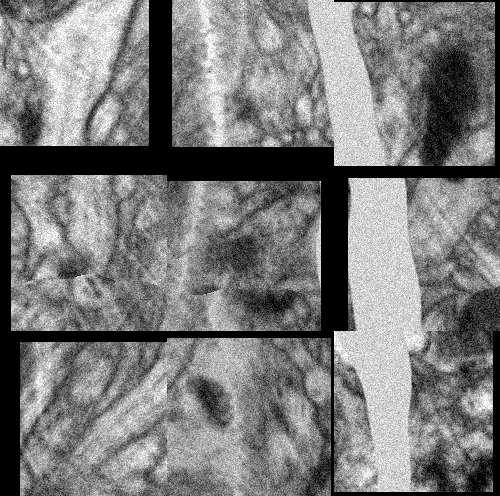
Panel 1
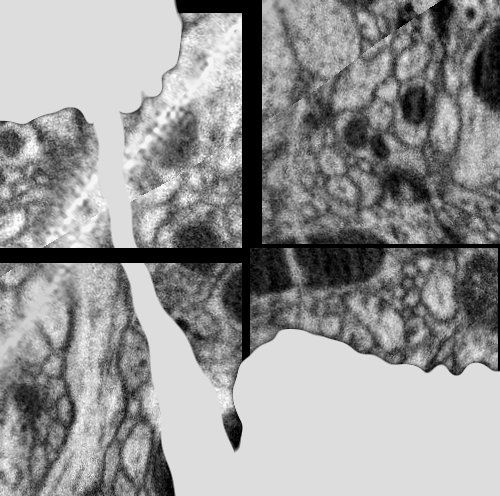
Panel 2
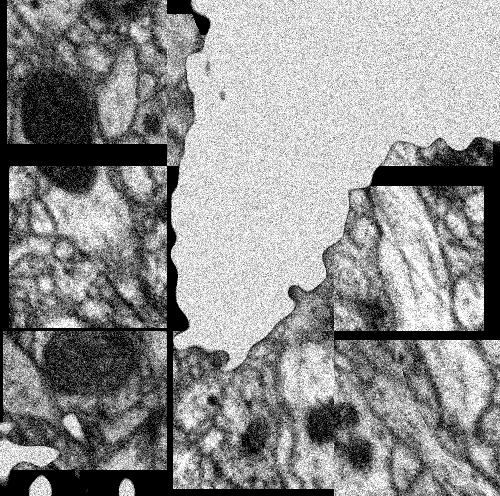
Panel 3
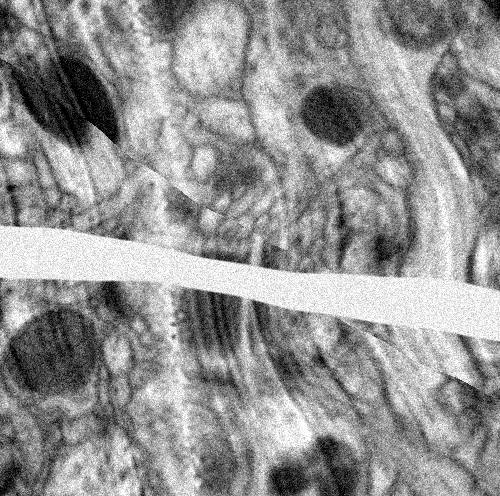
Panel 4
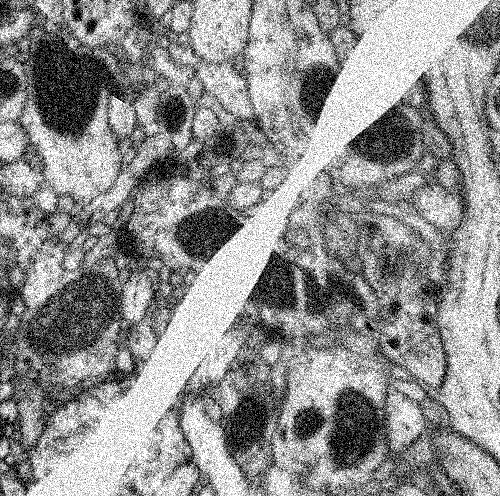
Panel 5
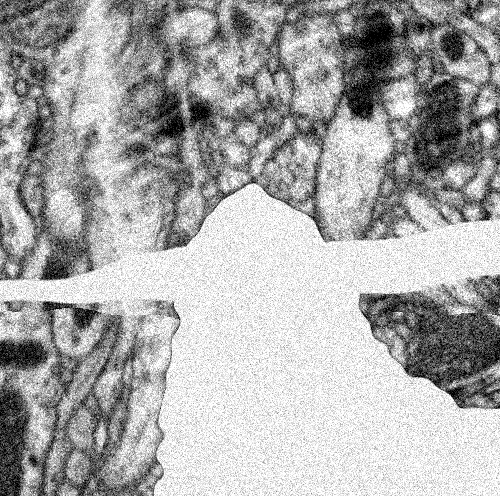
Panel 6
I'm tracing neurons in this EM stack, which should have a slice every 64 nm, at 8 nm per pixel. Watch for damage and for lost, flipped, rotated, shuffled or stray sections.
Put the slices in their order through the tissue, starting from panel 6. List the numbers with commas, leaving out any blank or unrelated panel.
6, 1, 3, 4, 5, 2

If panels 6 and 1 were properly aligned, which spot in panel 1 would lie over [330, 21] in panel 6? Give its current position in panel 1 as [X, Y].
[406, 71]

